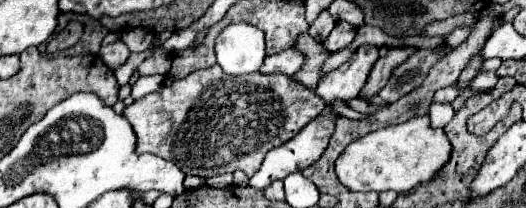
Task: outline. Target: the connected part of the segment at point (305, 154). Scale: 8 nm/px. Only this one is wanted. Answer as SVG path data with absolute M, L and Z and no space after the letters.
M326 108L316 120L312 120L312 122L310 122L302 132L298 132L292 140L288 140L286 144L282 144L282 146L278 146L278 148L272 148L272 150L266 154L266 158L264 158L264 162L262 162L262 166L260 166L260 170L250 178L250 186L258 188L258 190L264 190L272 180L284 180L288 174L300 172L300 170L308 168L310 164L314 164L314 162L322 156L322 152L326 150L326 144L328 144L328 140L330 140L330 136L332 136L334 116L336 116L336 112L332 112L330 108Z

